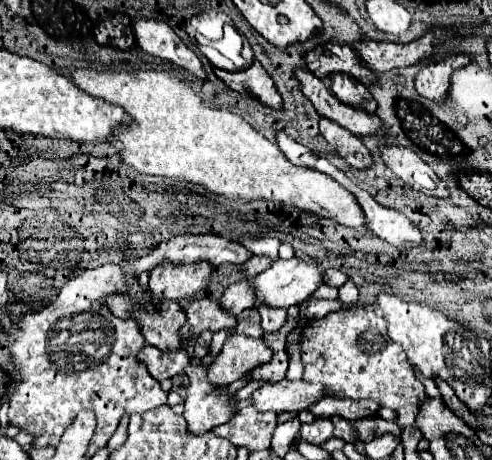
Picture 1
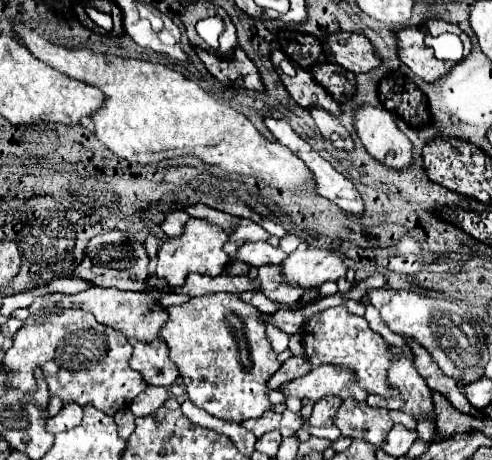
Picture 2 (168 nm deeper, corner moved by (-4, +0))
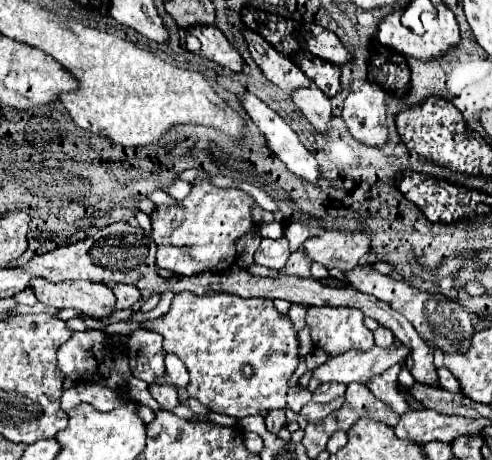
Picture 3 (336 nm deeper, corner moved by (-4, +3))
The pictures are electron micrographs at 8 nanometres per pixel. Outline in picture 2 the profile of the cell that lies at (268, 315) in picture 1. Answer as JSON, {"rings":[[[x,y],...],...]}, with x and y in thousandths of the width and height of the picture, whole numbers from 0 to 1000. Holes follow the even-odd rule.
{"rings":[[[537,576],[524,580],[524,607],[528,607],[528,633],[557,659],[565,659],[573,672],[602,659],[614,641],[610,628],[593,628],[577,620],[577,602],[569,593],[565,576]]]}

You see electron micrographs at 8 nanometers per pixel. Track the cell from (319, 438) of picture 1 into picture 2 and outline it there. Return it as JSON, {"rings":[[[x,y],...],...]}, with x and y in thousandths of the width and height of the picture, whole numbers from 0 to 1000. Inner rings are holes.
{"rings":[[[659,863],[650,876],[638,880],[634,889],[634,907],[630,907],[630,928],[675,928],[679,911],[683,911],[683,893],[691,885],[691,867],[687,863]]]}

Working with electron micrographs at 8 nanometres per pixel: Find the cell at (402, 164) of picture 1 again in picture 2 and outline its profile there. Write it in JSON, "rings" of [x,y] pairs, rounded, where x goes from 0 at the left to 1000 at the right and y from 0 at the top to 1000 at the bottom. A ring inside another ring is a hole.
{"rings":[[[740,228],[728,237],[720,272],[744,328],[772,354],[797,367],[825,367],[841,354],[837,311],[809,280],[793,241]]]}

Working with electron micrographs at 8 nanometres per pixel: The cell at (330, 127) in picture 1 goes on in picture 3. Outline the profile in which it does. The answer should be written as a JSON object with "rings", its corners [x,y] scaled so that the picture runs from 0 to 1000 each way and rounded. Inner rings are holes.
{"rings":[[[642,187],[602,191],[602,200],[589,200],[589,209],[593,222],[610,235],[610,243],[626,257],[626,265],[650,287],[659,287],[671,257],[667,243],[675,243],[667,209],[659,209],[659,200],[650,200]]]}

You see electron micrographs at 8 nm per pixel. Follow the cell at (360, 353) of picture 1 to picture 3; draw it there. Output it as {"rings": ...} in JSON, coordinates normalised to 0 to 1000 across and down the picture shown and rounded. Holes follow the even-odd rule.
{"rings":[[[634,665],[622,687],[634,713],[634,743],[671,774],[699,770],[715,757],[752,761],[760,726],[740,709],[740,683],[724,670]]]}

